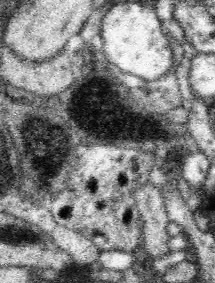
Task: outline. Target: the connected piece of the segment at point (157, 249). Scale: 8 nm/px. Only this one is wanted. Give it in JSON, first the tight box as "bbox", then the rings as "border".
{"bbox":[133,181,171,260],"border":[[[148,181],[138,190],[133,192],[133,197],[138,207],[138,213],[142,218],[143,240],[145,252],[152,260],[158,260],[160,256],[168,256],[171,250],[168,248],[168,224],[170,222],[164,204],[163,193]]]}

